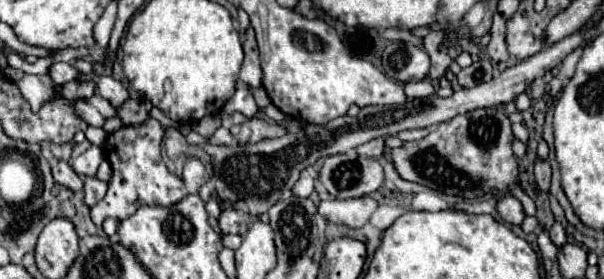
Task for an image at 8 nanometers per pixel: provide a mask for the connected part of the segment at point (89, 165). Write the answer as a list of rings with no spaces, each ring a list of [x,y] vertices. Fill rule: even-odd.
[[[87,139],[77,143],[71,155],[71,167],[79,177],[95,177],[97,167],[101,163],[101,149],[91,145]]]

